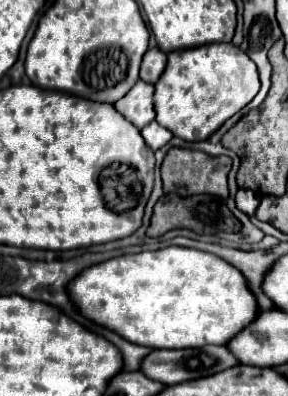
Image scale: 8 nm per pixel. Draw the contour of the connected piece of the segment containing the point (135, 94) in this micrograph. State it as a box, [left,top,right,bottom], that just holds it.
[117,81,155,129]

